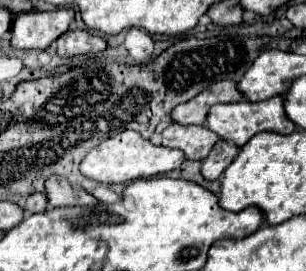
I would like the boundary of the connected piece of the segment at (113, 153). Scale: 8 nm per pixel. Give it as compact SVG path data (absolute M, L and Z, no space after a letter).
M123 130L117 136L105 140L103 144L95 146L83 158L79 170L87 178L97 180L97 182L103 182L103 184L127 184L127 182L133 182L137 178L149 178L149 176L171 172L171 170L179 168L183 160L185 160L183 152L173 150L173 148L155 146L149 140L141 138L141 134L135 132L135 130Z

